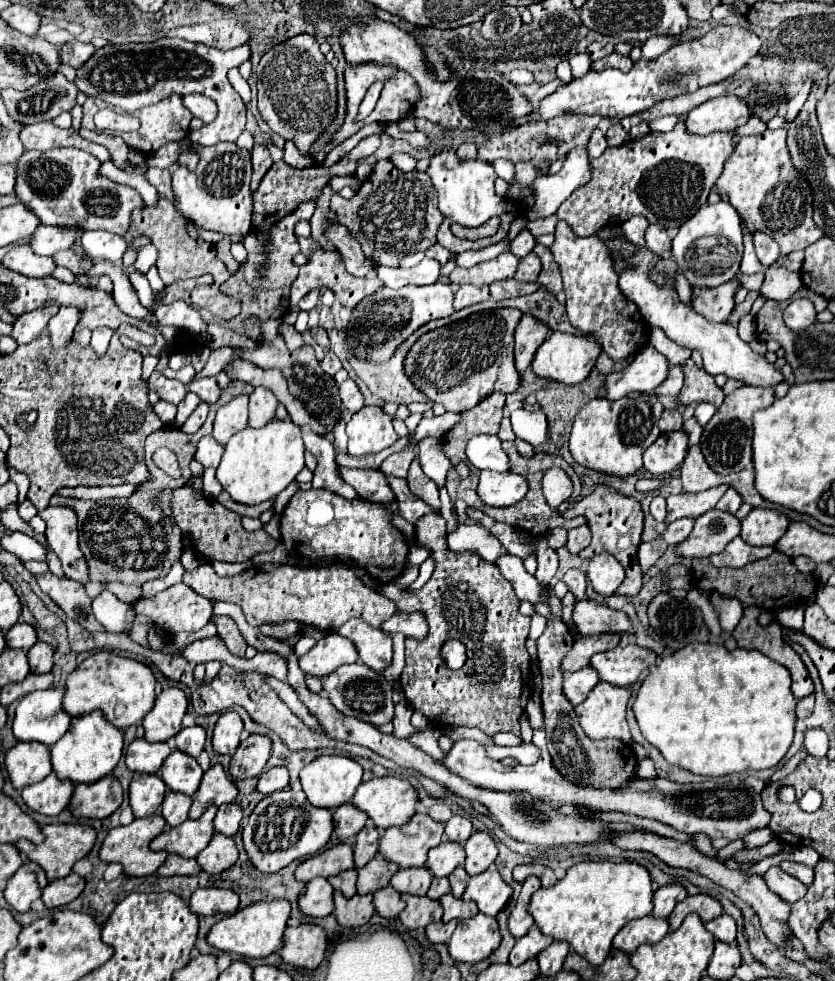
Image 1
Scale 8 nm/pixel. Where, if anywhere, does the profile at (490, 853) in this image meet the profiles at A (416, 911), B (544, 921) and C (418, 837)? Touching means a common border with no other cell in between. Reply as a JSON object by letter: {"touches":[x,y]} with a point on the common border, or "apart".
{"A":"apart","B":"apart","C":"apart"}

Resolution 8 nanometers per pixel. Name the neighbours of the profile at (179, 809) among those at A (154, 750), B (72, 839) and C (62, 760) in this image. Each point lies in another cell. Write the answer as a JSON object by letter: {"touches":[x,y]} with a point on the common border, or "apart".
{"A":"apart","B":"apart","C":"apart"}

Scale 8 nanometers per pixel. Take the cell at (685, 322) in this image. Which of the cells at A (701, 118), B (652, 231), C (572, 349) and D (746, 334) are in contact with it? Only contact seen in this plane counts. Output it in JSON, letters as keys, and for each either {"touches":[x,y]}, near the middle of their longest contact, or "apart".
{"A":"apart","B":{"touches":[657,254]},"C":"apart","D":{"touches":[740,337]}}

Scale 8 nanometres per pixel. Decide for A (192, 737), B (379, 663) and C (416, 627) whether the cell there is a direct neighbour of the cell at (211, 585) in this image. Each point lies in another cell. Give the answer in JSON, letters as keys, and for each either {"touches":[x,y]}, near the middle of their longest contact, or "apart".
{"A":"apart","B":{"touches":[361,619]},"C":{"touches":[386,619]}}

